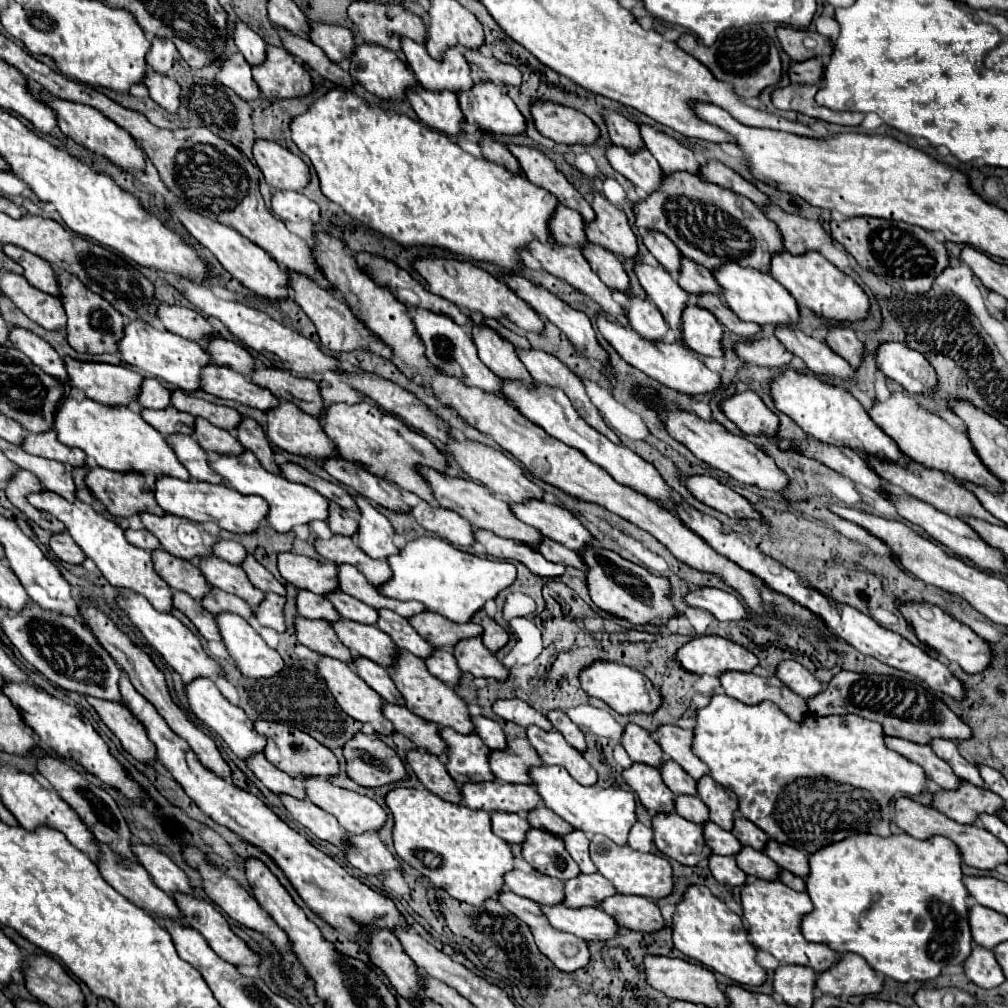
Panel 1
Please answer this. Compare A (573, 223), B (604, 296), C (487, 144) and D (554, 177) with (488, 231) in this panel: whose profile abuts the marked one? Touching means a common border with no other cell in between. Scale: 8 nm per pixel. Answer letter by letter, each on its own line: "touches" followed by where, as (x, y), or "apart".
A: touches (550, 220)
B: touches (540, 241)
C: touches (502, 166)
D: touches (541, 188)

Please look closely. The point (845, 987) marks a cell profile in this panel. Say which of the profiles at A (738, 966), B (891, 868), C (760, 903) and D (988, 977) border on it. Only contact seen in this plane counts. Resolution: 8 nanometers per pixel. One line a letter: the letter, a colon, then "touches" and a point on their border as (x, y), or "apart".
A: apart
B: touches (864, 959)
C: touches (831, 966)
D: apart

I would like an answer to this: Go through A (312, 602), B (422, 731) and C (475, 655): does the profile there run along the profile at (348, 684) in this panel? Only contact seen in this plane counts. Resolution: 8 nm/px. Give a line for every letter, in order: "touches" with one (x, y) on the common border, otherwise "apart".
A: apart
B: touches (387, 717)
C: apart

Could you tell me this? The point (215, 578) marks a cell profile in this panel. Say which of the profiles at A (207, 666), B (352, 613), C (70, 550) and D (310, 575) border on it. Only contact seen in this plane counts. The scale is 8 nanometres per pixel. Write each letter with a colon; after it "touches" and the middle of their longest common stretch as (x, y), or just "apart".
A: apart
B: apart
C: apart
D: apart

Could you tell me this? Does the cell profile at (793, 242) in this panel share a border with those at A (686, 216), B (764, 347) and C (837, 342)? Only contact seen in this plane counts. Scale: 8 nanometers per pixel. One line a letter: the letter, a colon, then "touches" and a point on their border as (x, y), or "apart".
A: touches (777, 228)
B: apart
C: apart

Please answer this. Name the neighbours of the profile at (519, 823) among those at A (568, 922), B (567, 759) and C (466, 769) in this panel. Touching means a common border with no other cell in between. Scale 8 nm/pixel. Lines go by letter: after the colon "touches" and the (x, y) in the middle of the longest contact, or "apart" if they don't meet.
A: apart
B: apart
C: apart

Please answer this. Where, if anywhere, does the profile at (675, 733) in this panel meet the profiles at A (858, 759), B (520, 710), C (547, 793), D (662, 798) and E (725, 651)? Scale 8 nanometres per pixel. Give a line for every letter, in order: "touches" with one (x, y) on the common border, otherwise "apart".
A: touches (695, 753)
B: apart
C: apart
D: apart
E: apart

